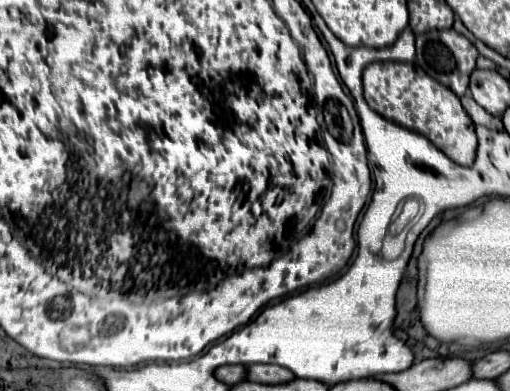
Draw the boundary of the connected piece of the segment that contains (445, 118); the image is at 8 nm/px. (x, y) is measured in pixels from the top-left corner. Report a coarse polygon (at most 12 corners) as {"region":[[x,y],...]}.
{"region":[[406,62],[364,70],[380,116],[424,134],[460,166],[474,122],[450,88]]}

